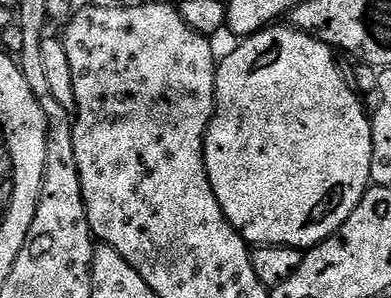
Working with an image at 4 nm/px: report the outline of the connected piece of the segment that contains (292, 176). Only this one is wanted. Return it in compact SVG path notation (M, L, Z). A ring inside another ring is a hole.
M268 26L261 32L254 32L246 37L227 57L218 61L215 69L215 112L211 116L211 124L207 128L207 138L203 142L203 165L207 167L209 182L213 186L213 194L217 194L217 202L225 214L225 218L239 231L239 235L248 245L289 246L306 250L314 248L323 240L327 240L353 214L353 210L361 202L371 184L371 163L373 162L373 134L371 133L371 116L363 109L358 100L352 81L343 77L339 64L335 61L336 49L325 42L313 38L308 32L300 32L290 26Z

